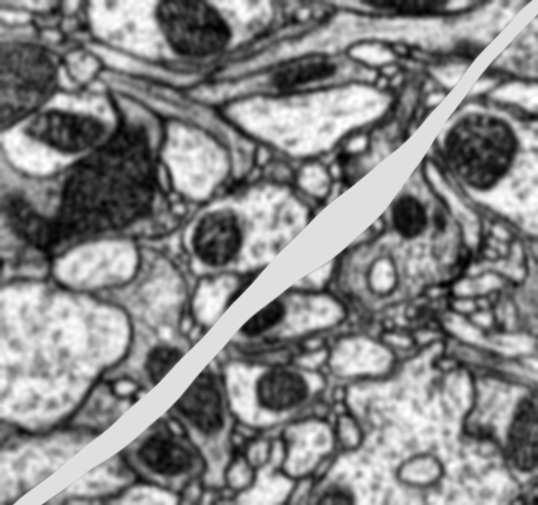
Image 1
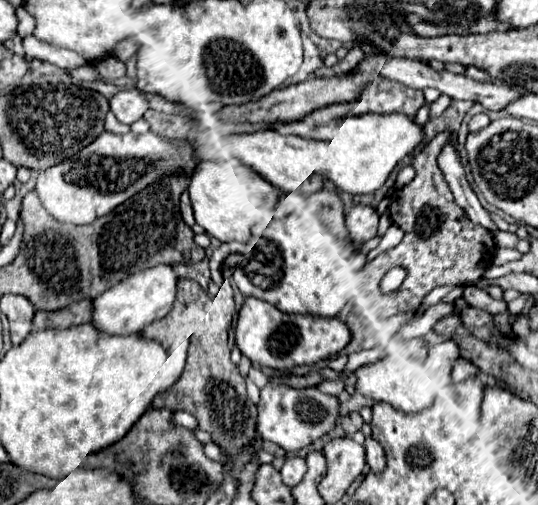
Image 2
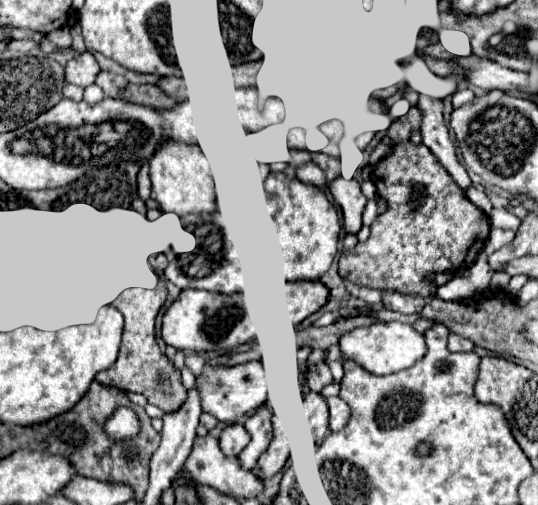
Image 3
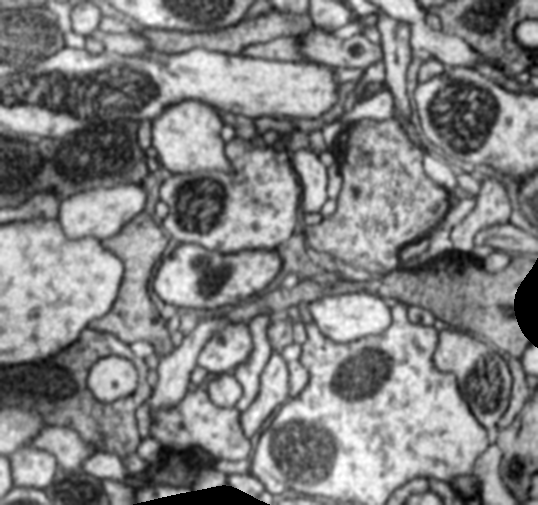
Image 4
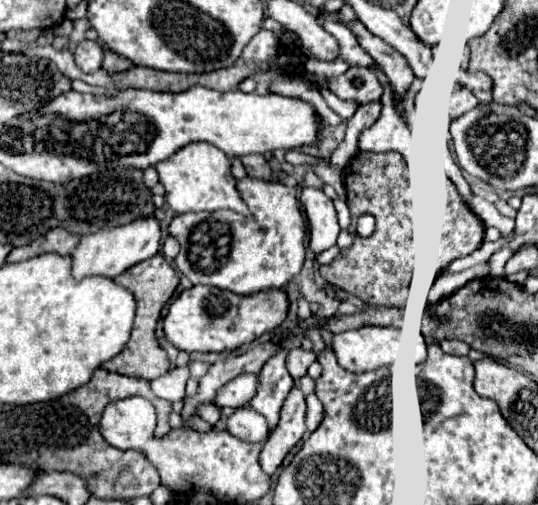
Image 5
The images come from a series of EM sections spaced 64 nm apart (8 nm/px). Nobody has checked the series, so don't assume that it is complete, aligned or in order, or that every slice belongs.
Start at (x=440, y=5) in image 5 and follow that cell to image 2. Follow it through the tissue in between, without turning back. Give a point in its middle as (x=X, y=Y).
(x=528, y=6)

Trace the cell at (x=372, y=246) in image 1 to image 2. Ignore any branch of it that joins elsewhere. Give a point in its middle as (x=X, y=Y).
(x=445, y=250)

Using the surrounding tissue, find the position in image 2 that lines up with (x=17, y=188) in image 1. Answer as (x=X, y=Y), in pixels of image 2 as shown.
(x=56, y=238)

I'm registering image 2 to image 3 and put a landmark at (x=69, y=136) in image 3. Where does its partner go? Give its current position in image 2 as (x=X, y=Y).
(x=115, y=164)

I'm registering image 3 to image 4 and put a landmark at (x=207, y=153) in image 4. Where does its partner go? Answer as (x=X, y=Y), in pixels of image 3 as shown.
(x=205, y=199)

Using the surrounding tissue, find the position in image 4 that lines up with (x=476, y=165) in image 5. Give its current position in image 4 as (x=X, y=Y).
(x=439, y=132)

